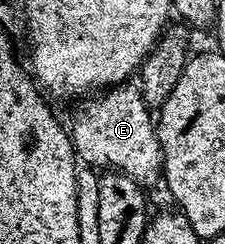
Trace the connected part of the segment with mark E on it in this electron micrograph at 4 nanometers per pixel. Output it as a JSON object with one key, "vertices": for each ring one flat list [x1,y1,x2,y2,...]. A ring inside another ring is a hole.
{"vertices":[[133,81,119,83,82,103,85,104,74,113,71,126,73,150,82,164,123,172,139,184,163,171,165,158,155,134,155,119,152,114,149,116,149,107]]}

